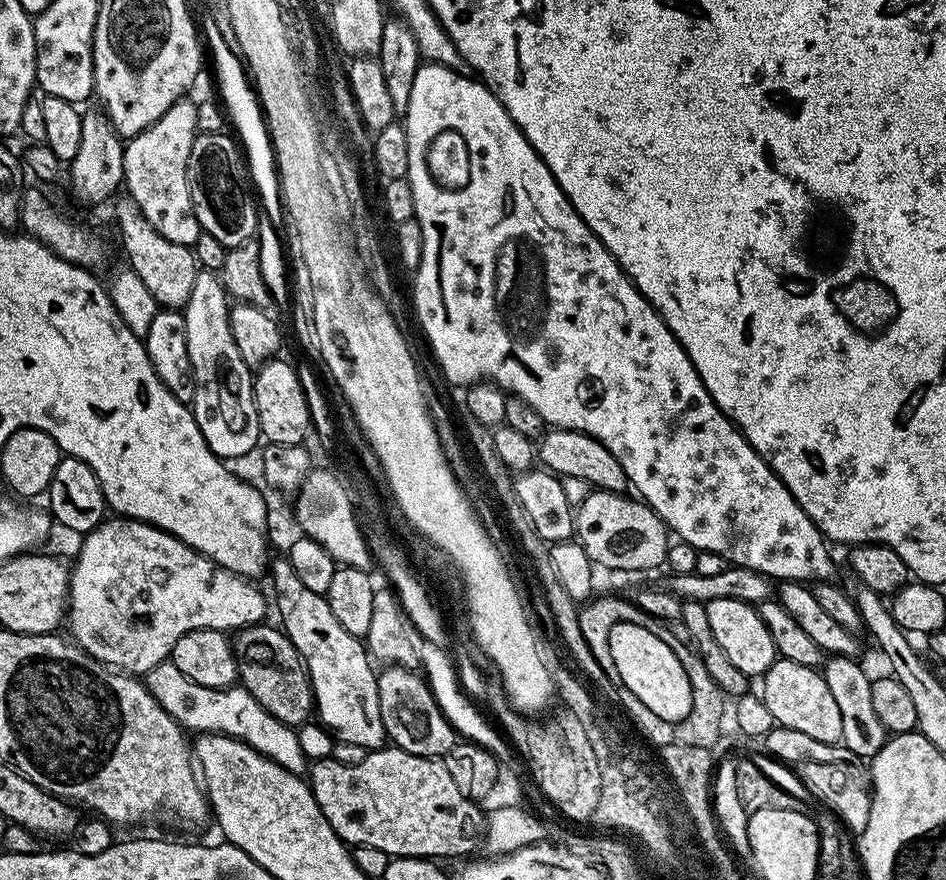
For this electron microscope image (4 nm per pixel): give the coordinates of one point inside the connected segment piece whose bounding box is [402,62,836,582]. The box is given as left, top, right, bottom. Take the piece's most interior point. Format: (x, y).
(513, 287)

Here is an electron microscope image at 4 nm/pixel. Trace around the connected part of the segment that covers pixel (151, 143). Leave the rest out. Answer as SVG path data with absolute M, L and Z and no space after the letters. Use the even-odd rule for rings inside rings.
M185 98L158 122L154 122L137 136L131 137L124 146L124 182L127 195L142 210L146 222L175 244L195 245L202 231L198 218L192 209L190 186L188 185L188 163L190 146L194 146L198 135L196 126L196 104Z

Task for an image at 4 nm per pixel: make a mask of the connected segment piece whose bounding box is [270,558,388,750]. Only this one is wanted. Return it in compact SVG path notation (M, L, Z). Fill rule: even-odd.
M287 558L273 559L270 576L271 572L272 592L276 595L274 608L280 611L278 624L290 642L294 642L304 660L308 677L312 679L314 708L319 723L356 748L375 750L385 747L388 735L382 722L382 710L378 706L378 672L369 657L365 641L350 634L350 630L334 618L327 595L308 589Z

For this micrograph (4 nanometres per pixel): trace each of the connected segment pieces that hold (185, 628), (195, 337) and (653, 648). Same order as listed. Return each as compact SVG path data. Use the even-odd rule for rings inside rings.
M108 518L103 524L100 524L94 531L87 533L80 544L80 553L76 556L76 564L71 565L70 575L68 577L68 602L66 605L66 628L70 633L74 643L82 649L87 656L93 656L101 664L113 669L119 670L125 674L147 674L154 666L158 666L163 660L169 659L174 650L174 642L182 638L182 634L190 634L190 630L214 630L215 632L228 632L239 630L246 625L259 624L265 616L270 604L266 602L265 596L256 590L247 577L242 577L236 572L228 571L220 564L209 560L201 552L196 552L190 546L186 546L177 536L170 535L160 528L155 528L153 524L145 524L142 520L130 520L127 518Z
M199 269L182 311L186 322L186 348L190 357L192 373L195 378L195 394L190 405L192 415L198 422L202 436L206 438L211 452L223 460L246 455L262 438L258 422L256 399L253 394L253 371L243 362L242 354L234 343L233 332L229 324L230 302L224 289L223 281L215 272Z
M630 623L614 626L609 636L611 657L618 666L621 685L634 694L657 719L664 719L676 726L686 721L692 712L693 677L676 657L677 649L663 635L660 637L651 630L651 627Z

